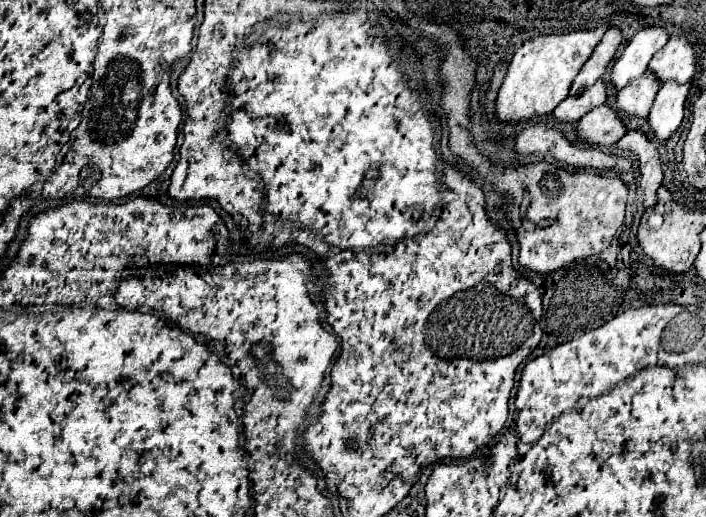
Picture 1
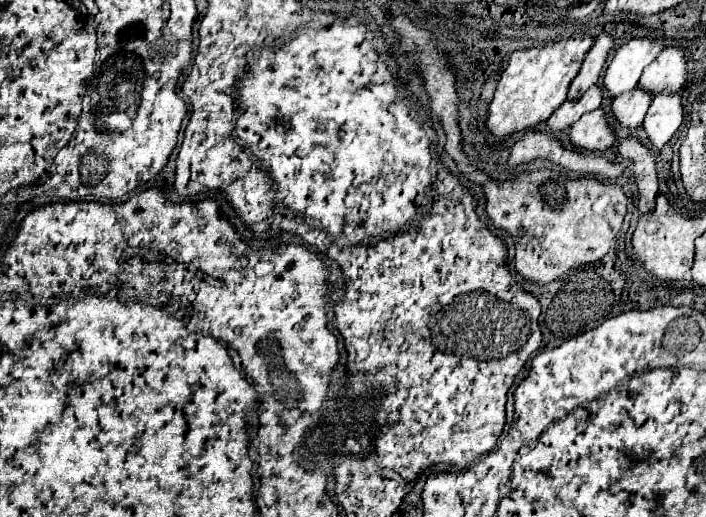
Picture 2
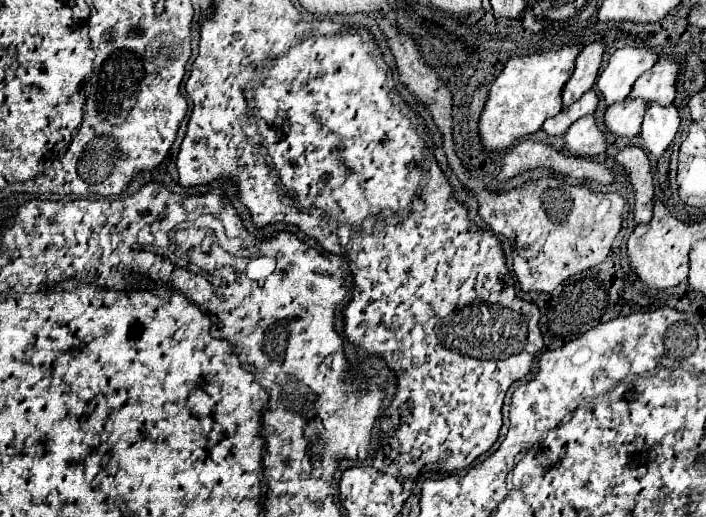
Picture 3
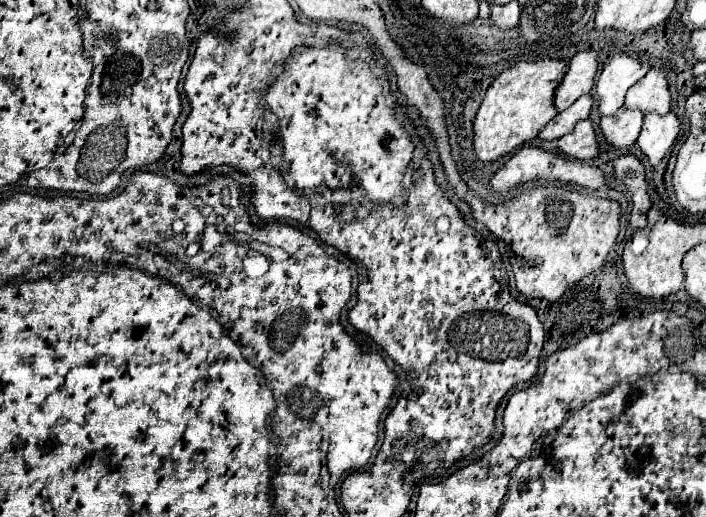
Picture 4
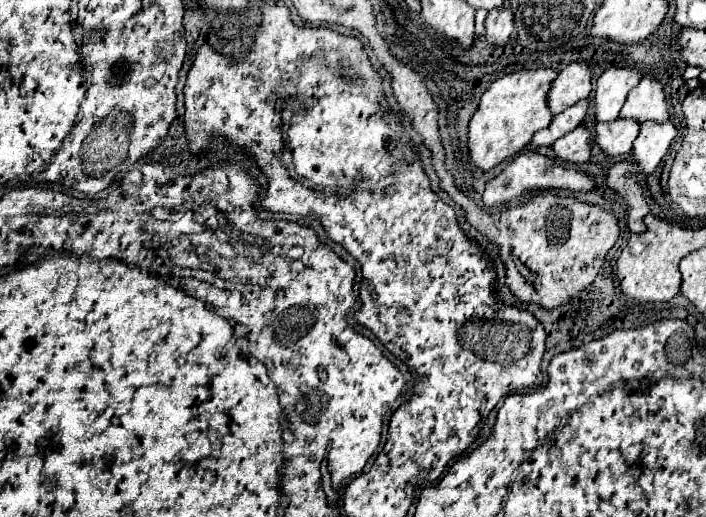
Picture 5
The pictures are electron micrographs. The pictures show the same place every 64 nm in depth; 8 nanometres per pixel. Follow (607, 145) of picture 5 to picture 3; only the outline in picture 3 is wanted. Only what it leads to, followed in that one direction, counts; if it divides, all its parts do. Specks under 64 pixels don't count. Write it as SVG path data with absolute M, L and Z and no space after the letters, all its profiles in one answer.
M626 98L624 102L614 104L606 110L604 126L616 136L634 138L640 134L644 112L646 112L646 104L642 100Z

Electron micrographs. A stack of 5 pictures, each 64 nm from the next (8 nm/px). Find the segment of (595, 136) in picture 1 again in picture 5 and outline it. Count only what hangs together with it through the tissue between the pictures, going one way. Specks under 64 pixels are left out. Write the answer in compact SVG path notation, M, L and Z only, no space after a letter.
M578 126L574 132L568 132L566 136L558 138L552 144L554 156L566 164L584 164L590 158L590 144L588 144L588 132Z

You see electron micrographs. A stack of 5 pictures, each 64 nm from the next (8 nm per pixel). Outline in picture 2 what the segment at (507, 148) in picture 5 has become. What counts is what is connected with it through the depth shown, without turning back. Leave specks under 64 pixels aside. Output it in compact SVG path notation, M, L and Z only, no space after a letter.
M570 38L566 42L556 42L544 48L516 50L510 56L506 70L502 72L494 98L488 106L488 120L486 120L488 132L504 140L516 132L526 132L538 126L540 122L548 120L564 104L568 86L578 74L580 64L592 44L594 38L578 38L578 40Z

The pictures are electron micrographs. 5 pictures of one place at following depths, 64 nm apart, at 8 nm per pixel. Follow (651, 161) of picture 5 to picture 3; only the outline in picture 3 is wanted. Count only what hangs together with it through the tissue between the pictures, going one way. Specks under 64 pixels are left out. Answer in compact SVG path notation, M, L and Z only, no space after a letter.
M650 104L644 114L644 122L640 128L640 138L644 142L644 150L652 158L660 158L664 150L674 140L676 132L680 128L680 116L674 104L668 108L662 108L658 104Z

